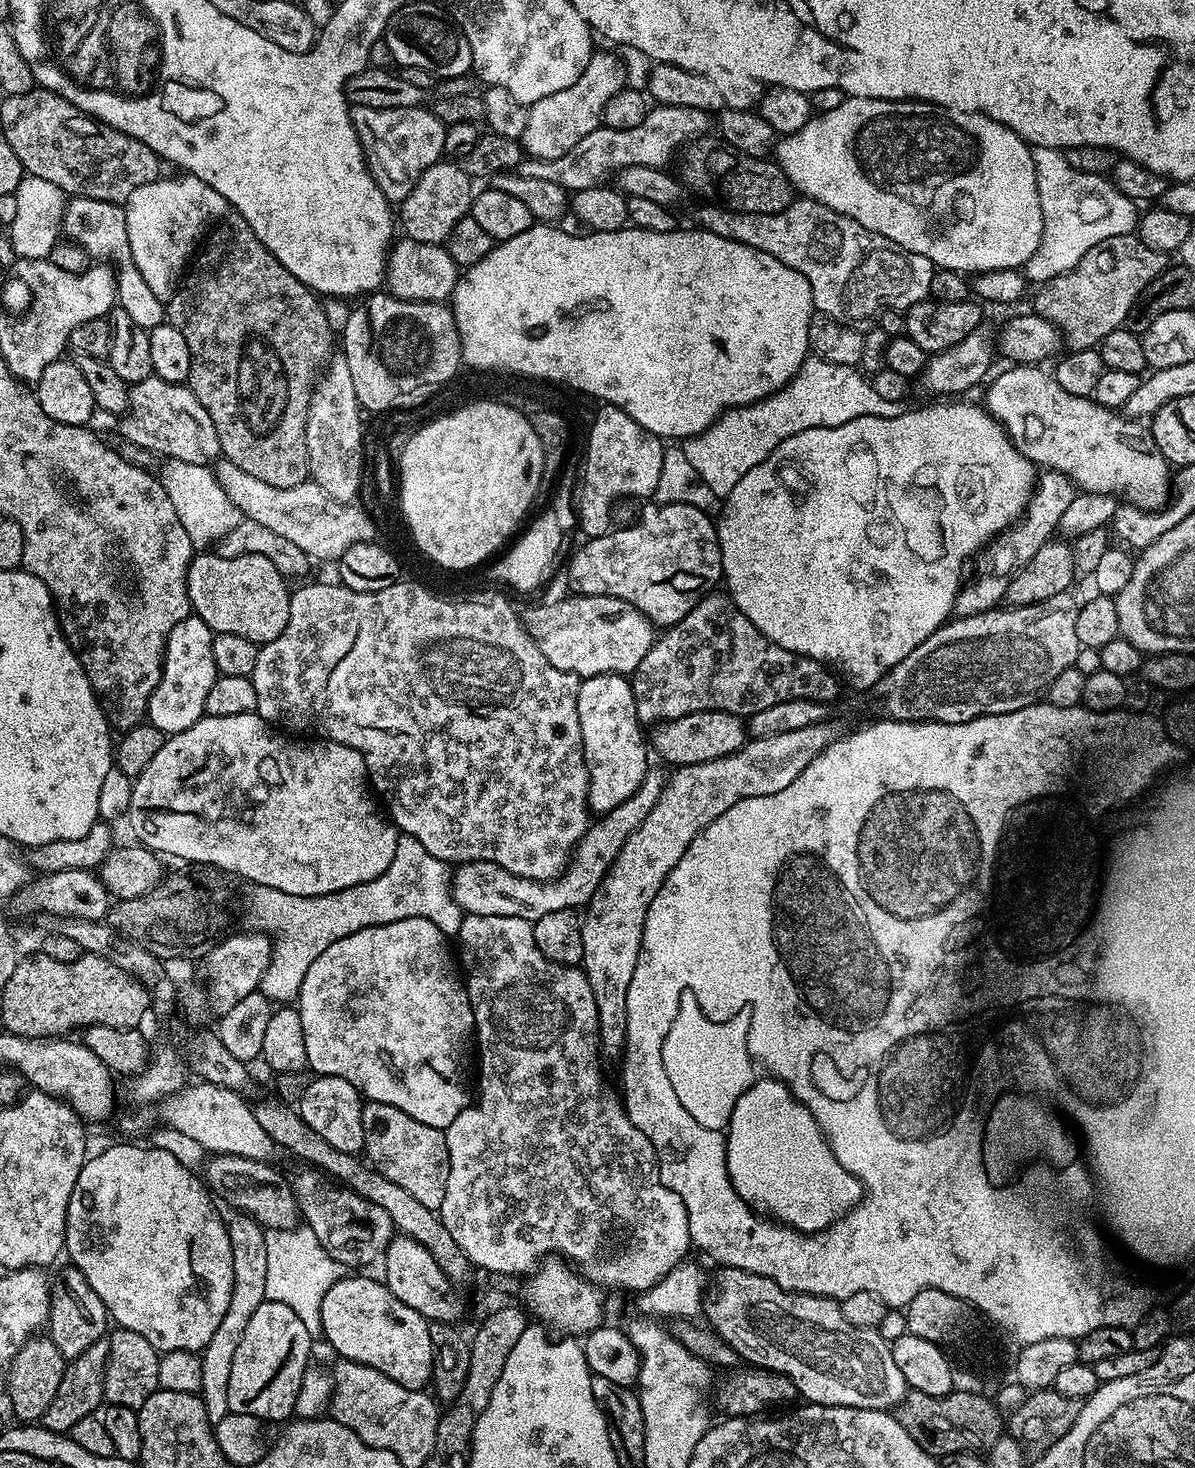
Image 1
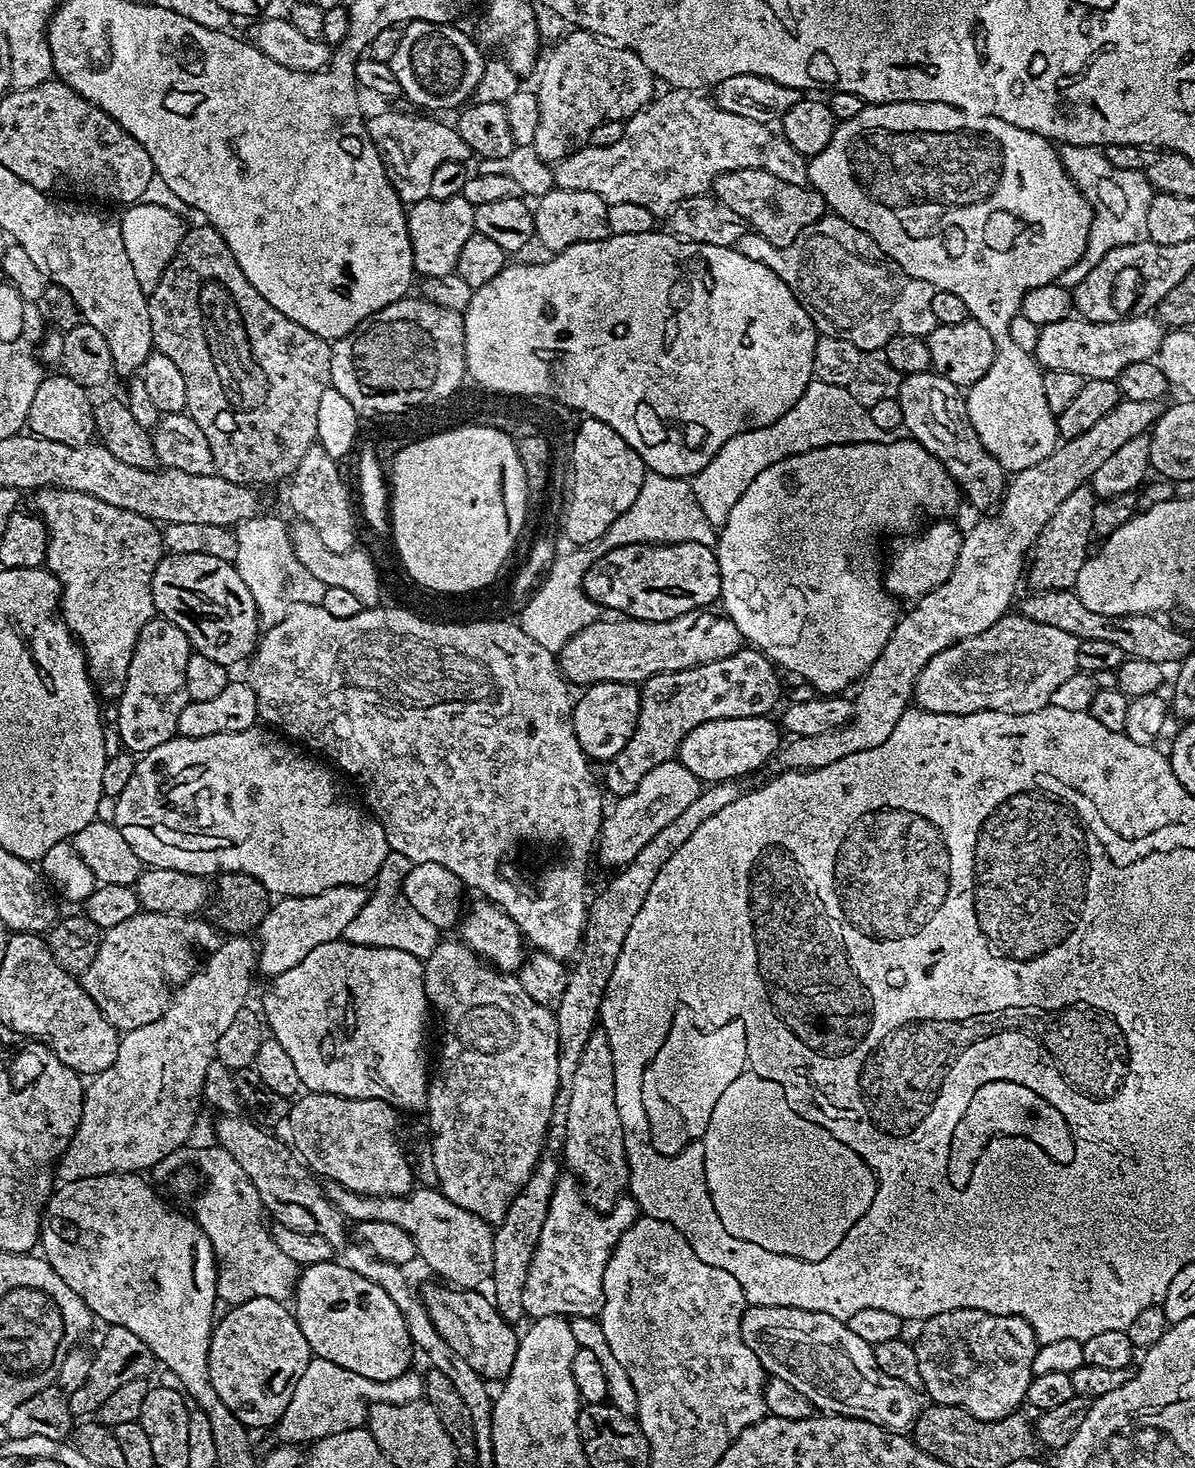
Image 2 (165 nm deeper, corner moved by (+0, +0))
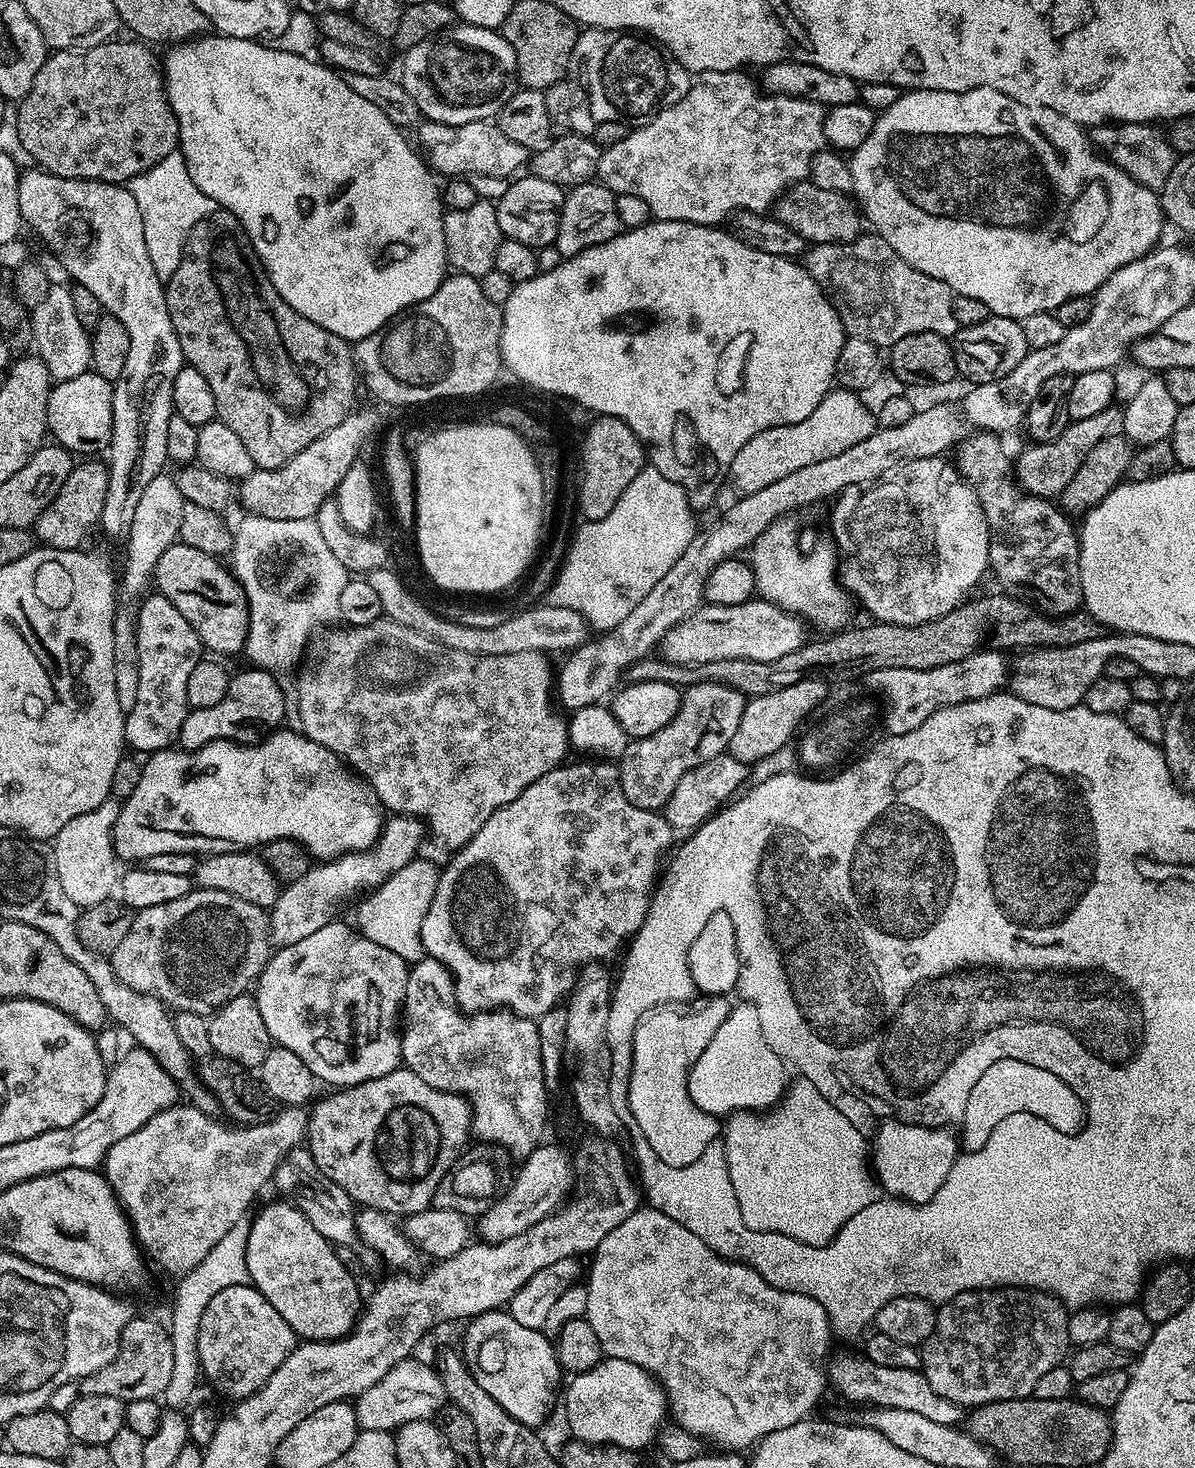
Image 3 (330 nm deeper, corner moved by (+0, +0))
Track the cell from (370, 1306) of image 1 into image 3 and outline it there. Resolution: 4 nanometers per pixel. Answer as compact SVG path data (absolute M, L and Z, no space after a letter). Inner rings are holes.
M268 1204L254 1216L248 1224L244 1255L252 1287L286 1318L297 1337L305 1341L338 1340L348 1335L362 1311L362 1296L360 1300L357 1277L339 1260L323 1231L292 1204Z

